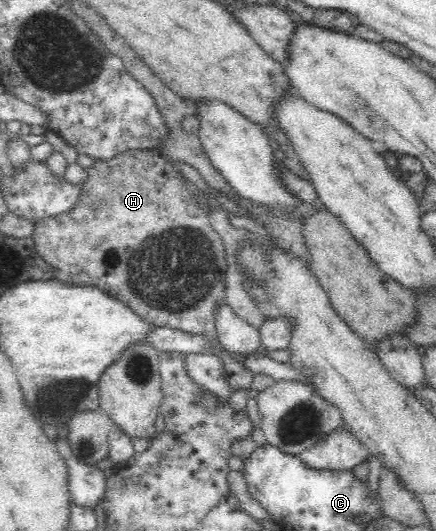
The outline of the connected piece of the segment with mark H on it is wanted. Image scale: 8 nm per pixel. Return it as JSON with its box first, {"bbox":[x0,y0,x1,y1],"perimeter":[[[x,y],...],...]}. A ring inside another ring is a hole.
{"bbox":[31,149,253,390],"perimeter":[[[133,149],[108,160],[95,159],[93,165],[89,169],[85,169],[85,171],[87,172],[87,180],[75,185],[82,188],[82,194],[79,196],[79,200],[77,200],[77,205],[72,207],[68,212],[45,218],[35,224],[31,237],[37,254],[39,254],[47,264],[53,266],[55,278],[61,280],[61,282],[69,282],[77,285],[92,285],[93,287],[99,288],[105,293],[119,298],[121,302],[124,302],[129,308],[132,308],[143,320],[157,327],[167,326],[177,328],[177,330],[182,330],[183,332],[190,332],[191,334],[202,334],[208,342],[212,342],[214,354],[223,361],[228,383],[232,390],[235,390],[235,388],[247,388],[247,390],[249,390],[251,380],[253,380],[253,373],[245,369],[241,363],[237,363],[237,361],[231,359],[231,355],[221,346],[217,338],[217,333],[215,333],[213,314],[215,314],[215,308],[225,302],[225,297],[223,297],[225,296],[225,270],[227,268],[225,247],[223,247],[223,241],[221,241],[217,232],[210,226],[206,212],[199,208],[193,195],[186,188],[184,184],[184,180],[186,179],[179,168],[175,166],[169,157],[161,155],[157,150]]]}

